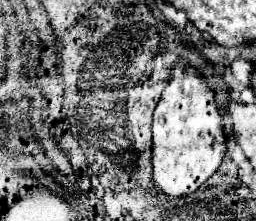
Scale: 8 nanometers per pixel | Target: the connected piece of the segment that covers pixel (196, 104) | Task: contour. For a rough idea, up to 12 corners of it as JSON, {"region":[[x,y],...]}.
{"region":[[178,62],[154,110],[152,184],[196,192],[222,164],[214,92]]}

